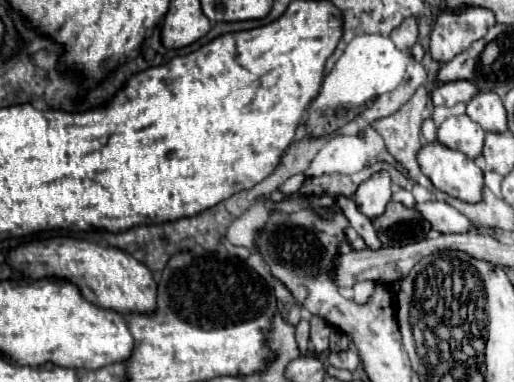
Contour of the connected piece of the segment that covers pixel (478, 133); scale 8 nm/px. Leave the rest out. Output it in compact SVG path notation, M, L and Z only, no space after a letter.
M467 115L449 117L437 129L439 143L451 149L459 149L461 153L465 153L471 159L481 155L483 139L485 139L485 131L481 129L481 125L471 121Z

